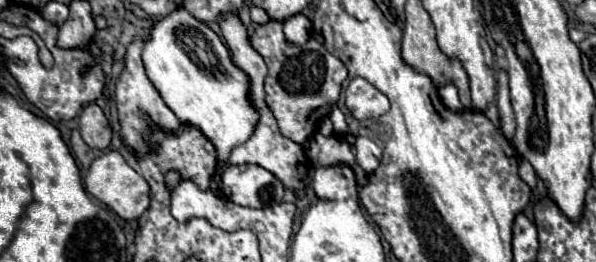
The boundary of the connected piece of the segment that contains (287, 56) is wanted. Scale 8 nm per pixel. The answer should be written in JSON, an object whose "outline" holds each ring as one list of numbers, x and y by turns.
{"outline":[[279,21,259,25,251,35,251,45,263,55,269,67,265,77,265,103,273,111,281,133,299,145,305,143,337,103,341,83,347,79,345,65,315,39,309,39,303,47,289,47]]}

